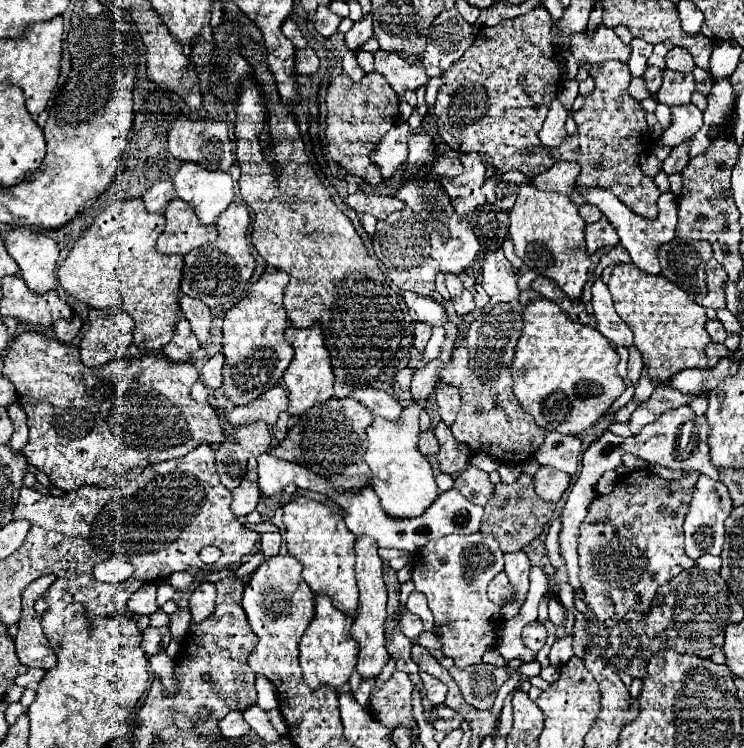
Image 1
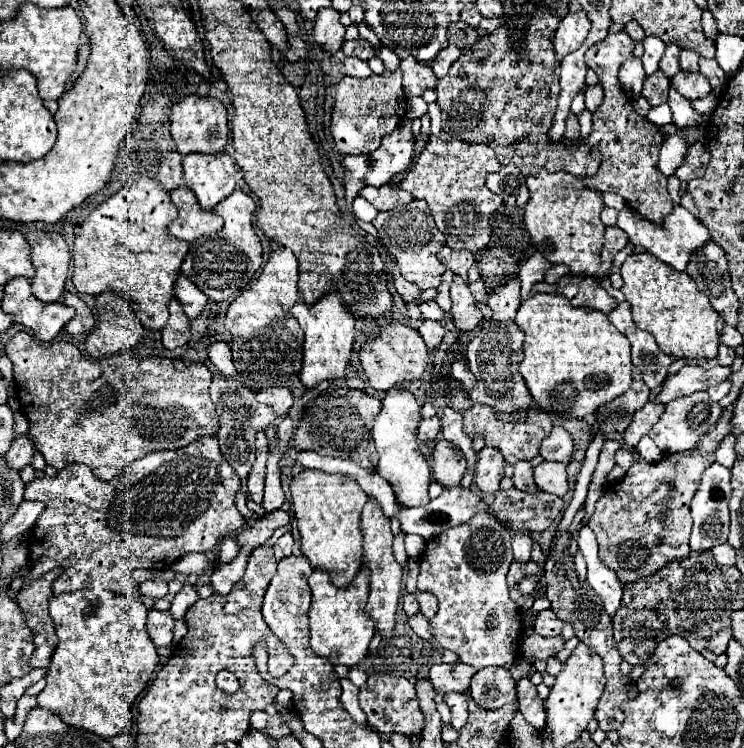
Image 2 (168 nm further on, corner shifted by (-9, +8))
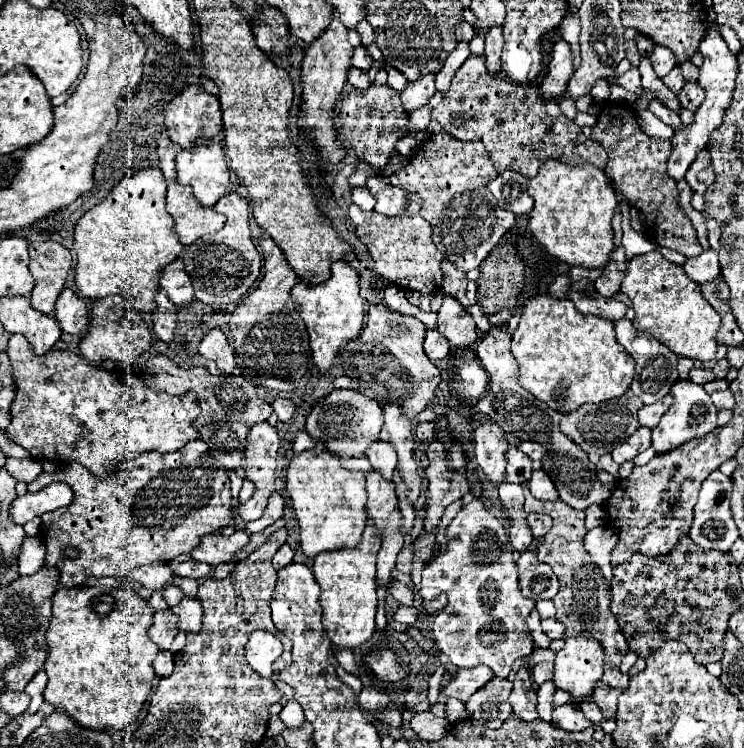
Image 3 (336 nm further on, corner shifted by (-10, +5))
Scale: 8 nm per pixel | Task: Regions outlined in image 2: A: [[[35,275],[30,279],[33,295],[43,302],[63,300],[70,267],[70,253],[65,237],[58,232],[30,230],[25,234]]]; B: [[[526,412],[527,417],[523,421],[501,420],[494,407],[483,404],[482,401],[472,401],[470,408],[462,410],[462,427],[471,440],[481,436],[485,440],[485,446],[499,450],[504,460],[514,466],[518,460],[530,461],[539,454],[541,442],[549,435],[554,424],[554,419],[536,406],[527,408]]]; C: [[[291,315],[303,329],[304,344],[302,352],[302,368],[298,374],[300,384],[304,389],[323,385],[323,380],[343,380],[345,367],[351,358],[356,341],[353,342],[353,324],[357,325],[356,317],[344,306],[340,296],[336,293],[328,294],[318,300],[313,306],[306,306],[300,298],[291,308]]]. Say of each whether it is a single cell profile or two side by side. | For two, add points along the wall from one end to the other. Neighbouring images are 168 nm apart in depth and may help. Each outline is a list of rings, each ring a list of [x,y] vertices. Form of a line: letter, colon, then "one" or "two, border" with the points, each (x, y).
A: one
B: one
C: one

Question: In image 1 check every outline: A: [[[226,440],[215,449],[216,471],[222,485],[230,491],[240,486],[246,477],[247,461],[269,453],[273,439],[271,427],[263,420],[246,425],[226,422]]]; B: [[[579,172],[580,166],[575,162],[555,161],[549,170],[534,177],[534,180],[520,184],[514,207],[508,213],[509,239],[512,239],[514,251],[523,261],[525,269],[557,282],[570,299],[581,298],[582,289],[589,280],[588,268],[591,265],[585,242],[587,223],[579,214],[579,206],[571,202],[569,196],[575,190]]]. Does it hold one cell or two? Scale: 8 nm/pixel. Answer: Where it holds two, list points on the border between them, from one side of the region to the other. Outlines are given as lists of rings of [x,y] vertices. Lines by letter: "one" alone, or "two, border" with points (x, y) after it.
A: one
B: two, border (529, 182), (540, 189), (561, 191), (569, 194)

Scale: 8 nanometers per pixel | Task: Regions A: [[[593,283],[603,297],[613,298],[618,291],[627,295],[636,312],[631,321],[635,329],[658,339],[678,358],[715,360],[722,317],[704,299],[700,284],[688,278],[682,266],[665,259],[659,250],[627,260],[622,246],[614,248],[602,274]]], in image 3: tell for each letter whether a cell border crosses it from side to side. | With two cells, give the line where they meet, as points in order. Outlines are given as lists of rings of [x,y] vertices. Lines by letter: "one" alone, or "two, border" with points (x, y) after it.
A: two, border (627, 260), (625, 275), (621, 280), (621, 290)

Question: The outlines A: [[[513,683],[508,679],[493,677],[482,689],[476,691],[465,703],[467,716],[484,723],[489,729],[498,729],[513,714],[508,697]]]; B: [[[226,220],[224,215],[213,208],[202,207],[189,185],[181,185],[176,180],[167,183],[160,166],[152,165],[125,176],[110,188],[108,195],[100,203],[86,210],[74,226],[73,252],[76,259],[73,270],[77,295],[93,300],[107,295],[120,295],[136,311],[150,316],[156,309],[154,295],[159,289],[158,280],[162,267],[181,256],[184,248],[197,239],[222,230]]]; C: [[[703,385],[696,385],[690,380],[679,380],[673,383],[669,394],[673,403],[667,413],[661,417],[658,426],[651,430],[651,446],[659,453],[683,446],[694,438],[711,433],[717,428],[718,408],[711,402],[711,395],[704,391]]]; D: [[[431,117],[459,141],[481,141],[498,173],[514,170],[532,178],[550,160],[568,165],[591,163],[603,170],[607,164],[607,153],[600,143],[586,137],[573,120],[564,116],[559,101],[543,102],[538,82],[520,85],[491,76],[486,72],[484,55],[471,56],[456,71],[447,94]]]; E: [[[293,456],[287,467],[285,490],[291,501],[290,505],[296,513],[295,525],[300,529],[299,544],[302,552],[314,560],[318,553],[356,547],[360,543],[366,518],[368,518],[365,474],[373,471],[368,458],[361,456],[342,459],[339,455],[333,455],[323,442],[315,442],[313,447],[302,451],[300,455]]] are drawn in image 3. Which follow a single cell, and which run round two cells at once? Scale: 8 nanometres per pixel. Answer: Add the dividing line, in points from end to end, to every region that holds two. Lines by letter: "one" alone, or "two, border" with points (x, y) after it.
A: one
B: two, border (167, 183), (167, 213), (173, 219), (174, 230), (178, 239), (185, 246)
C: one
D: one
E: two, border (342, 459), (340, 462), (345, 467), (359, 470), (364, 474)

